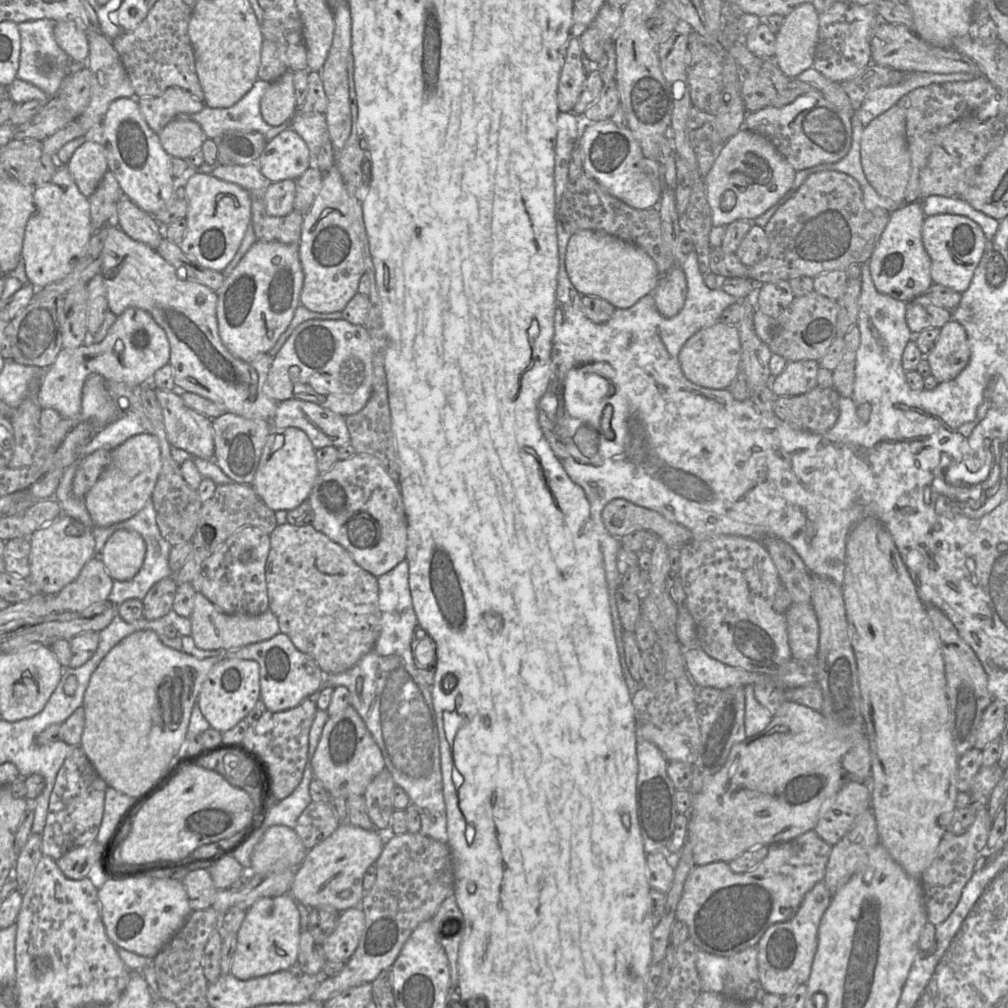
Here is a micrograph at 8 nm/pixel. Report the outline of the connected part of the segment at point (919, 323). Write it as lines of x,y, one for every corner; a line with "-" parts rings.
926,295
907,303
906,321
916,335
927,328
941,328
952,319
952,311
936,306

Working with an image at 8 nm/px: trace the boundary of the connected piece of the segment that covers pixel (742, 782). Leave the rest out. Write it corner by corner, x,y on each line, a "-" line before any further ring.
785,701
772,716
770,724
762,732
746,737
734,745
729,753
726,763
721,770
696,795
691,795
691,810
688,815
688,828
686,842
691,844
693,860
696,866
712,862
724,861
730,863
745,851
761,845
774,845
790,841
798,836
815,829
821,811
821,806
829,798
836,795
847,783
868,783
870,786
871,753
868,738
864,730
847,728
830,720
820,711
816,711
796,701

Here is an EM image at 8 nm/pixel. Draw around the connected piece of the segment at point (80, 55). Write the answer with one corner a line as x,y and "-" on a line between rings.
57,21
54,36
58,45
76,64
86,64
89,57
89,40
85,31
74,21

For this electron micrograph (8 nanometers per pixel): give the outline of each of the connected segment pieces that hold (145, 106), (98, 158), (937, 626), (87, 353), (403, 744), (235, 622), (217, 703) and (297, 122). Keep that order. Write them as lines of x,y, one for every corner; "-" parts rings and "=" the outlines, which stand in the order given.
170,87
156,97
137,97
137,102
149,127
156,133
178,115
197,113
205,107
203,102
178,87
=
93,141
78,147
66,166
80,192
86,197
93,194
109,170
104,147
=
926,605
945,665
951,735
960,756
975,746
976,734
987,707
994,700
988,690
987,674
972,648
961,638
947,615
934,605
=
130,307
97,343
84,343
77,348
63,348
50,366
39,392
42,408
52,408
70,419
77,419
81,413
84,383
90,374
98,374
106,382
123,382
130,386
141,386
149,382
154,373
167,365
170,359
170,345
165,331
145,310
=
402,561
391,571
377,577
378,604
380,608
380,633
374,647
350,669
336,674
325,675
321,689
344,686
350,693
352,706
381,750
385,768
391,773
396,786
402,788
421,819
419,833
439,842
447,843
447,818
443,797
440,764
439,737
436,715
432,704
431,687
420,677
412,656
412,643
418,630
418,622
412,605
409,588
409,566
=
195,592
194,608
189,618
191,636
195,645
202,650
235,649
269,640
280,633
278,619
269,609
259,615
226,614
199,592
=
229,659
212,667
203,683
196,704
209,725
223,733
245,719
260,699
259,664
253,660
=
298,109
290,120
290,127
305,141
314,161
321,145
328,139
325,113
304,112

